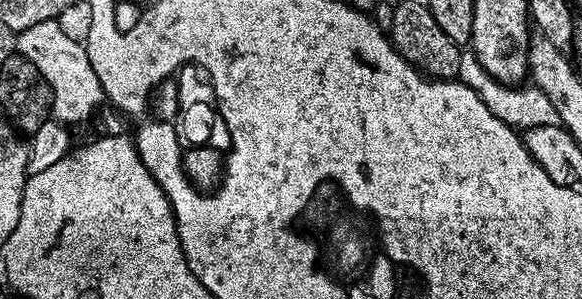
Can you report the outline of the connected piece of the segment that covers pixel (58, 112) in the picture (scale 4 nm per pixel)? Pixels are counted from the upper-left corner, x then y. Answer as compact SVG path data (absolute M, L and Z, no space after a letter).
M61 21L32 24L32 28L17 31L17 53L23 54L42 74L52 95L52 114L63 124L82 122L94 114L94 106L103 105L104 95L100 80L96 80L96 72L92 72L92 64L88 60L86 47L78 42L62 27Z

